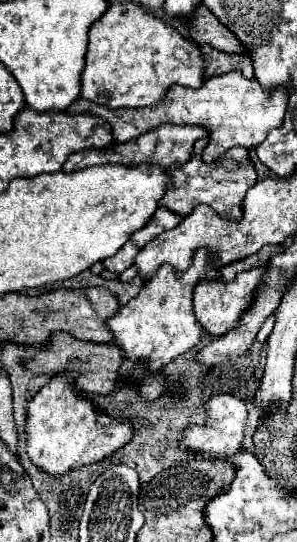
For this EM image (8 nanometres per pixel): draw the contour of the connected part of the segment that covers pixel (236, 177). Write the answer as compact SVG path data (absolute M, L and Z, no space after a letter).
M208 137L198 139L194 143L194 151L190 161L186 163L176 163L168 167L168 173L172 173L172 187L168 187L166 195L160 199L160 207L168 207L170 211L178 215L190 215L190 211L198 205L210 205L220 217L224 219L240 219L242 217L242 203L246 191L256 183L258 173L256 167L248 155L248 151L234 147L226 151L220 159L214 163L204 163L202 161L202 151L208 145Z

